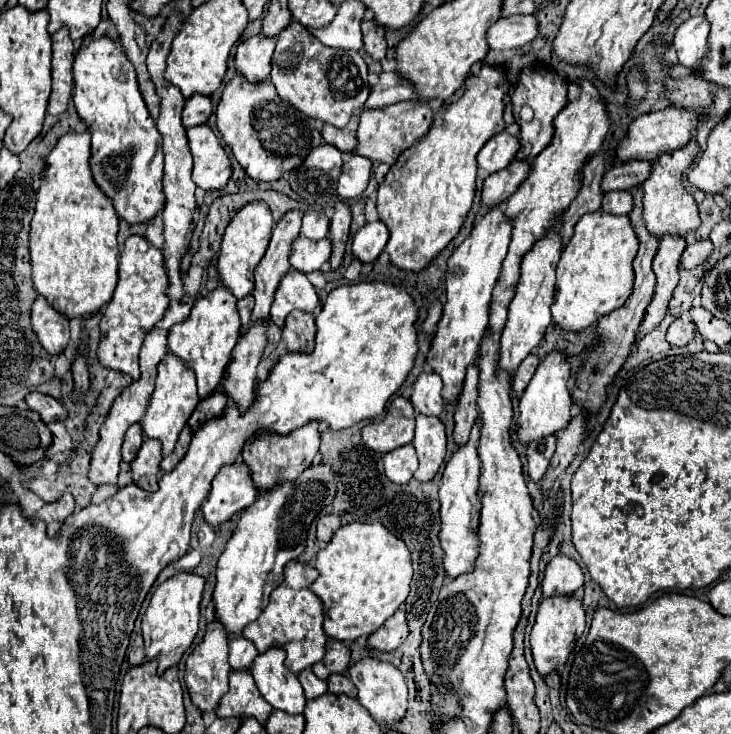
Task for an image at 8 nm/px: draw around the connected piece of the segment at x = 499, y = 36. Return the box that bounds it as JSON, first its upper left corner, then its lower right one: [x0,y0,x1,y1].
[489,15,539,49]

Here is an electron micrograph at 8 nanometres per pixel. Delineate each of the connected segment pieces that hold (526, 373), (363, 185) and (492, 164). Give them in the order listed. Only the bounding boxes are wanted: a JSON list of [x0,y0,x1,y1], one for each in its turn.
[[513,353,541,395],[337,155,373,199],[477,131,521,173]]

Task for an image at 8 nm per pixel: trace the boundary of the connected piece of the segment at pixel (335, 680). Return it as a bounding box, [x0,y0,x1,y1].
[327,675,357,697]

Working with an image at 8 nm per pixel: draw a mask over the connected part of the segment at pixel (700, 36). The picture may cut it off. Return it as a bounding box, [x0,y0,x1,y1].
[673,17,709,67]

